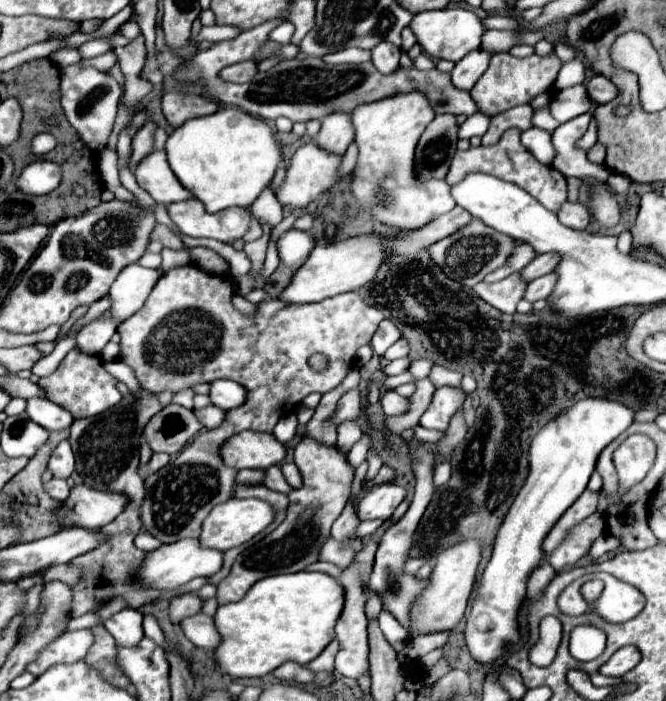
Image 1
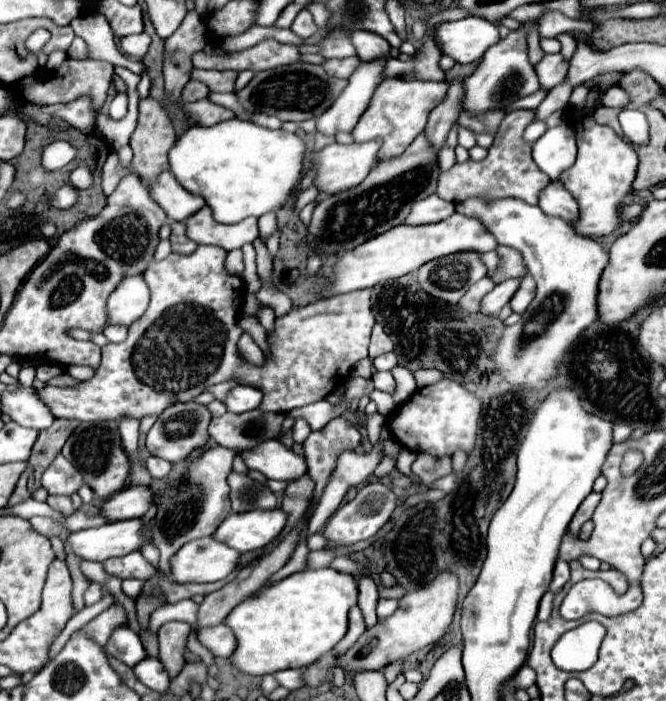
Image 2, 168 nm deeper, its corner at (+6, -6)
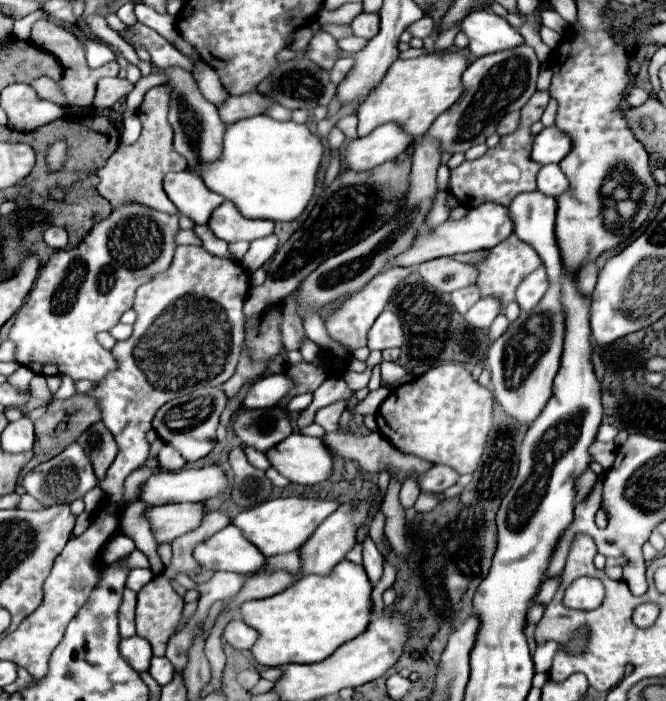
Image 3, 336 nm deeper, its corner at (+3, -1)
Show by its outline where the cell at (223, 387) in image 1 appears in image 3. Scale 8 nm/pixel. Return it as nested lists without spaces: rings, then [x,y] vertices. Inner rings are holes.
[[[275,374],[261,378],[253,384],[249,394],[245,396],[245,408],[273,408],[279,406],[283,398],[293,390],[293,380],[287,374]]]

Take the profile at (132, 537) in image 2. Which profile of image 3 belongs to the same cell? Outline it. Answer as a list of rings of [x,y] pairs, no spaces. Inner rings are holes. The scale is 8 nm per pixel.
[[[179,502],[179,504],[165,504],[155,506],[149,510],[149,520],[157,544],[171,542],[177,536],[195,530],[201,520],[205,518],[207,508],[203,502]]]

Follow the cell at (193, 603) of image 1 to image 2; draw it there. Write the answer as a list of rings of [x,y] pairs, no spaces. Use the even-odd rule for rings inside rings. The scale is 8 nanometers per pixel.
[[[170,621],[160,627],[158,631],[158,641],[160,641],[160,661],[164,663],[170,679],[174,679],[180,669],[184,667],[184,647],[186,639],[190,635],[192,627],[182,621]]]

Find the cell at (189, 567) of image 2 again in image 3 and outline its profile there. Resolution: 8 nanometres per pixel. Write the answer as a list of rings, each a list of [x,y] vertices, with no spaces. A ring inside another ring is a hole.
[[[229,524],[207,542],[195,548],[195,558],[205,570],[229,572],[257,572],[265,566],[267,558],[255,544],[249,544],[235,524]]]

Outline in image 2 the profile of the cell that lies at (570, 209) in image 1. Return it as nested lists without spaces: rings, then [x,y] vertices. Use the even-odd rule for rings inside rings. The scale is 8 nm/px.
[[[550,181],[550,185],[542,191],[538,205],[550,217],[560,217],[568,223],[574,223],[578,219],[578,203],[560,181]]]

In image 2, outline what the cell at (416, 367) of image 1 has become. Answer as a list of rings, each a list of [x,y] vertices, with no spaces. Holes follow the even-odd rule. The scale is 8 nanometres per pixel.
[[[398,365],[398,367],[392,369],[392,375],[394,375],[394,379],[396,379],[394,401],[396,401],[398,405],[402,405],[402,403],[408,401],[408,399],[414,395],[414,391],[418,389],[418,387],[416,387],[416,381],[414,381],[414,373],[412,373],[410,369]]]

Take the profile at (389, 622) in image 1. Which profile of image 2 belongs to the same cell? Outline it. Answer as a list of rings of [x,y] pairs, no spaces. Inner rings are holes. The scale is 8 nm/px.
[[[380,599],[378,601],[378,609],[376,609],[378,621],[384,621],[388,615],[392,615],[396,611],[396,605],[398,605],[396,599]]]

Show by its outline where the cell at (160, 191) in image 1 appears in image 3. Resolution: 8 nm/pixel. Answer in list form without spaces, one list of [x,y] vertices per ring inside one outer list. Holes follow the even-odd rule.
[[[169,172],[165,176],[165,192],[177,210],[189,216],[195,224],[207,224],[211,212],[225,200],[217,192],[211,192],[197,172]]]

